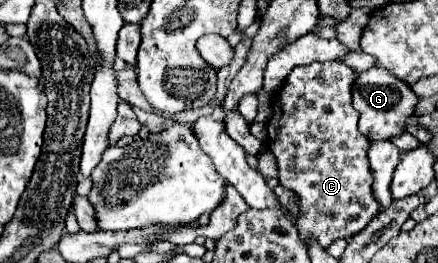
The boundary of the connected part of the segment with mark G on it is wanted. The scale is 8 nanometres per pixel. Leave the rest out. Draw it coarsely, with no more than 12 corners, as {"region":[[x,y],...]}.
{"region":[[387,68],[351,88],[359,130],[389,140],[405,130],[417,96]]}

